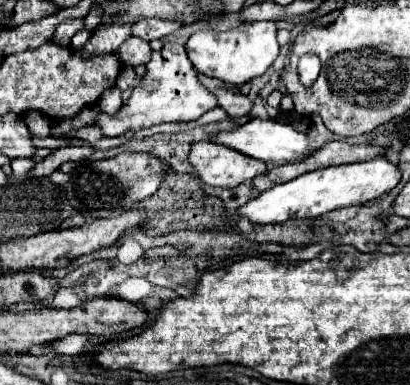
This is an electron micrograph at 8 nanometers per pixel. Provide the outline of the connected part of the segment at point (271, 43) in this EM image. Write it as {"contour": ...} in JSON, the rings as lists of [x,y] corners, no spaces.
{"contour":[[[273,20],[269,22],[249,22],[241,24],[227,32],[195,32],[187,42],[187,56],[193,68],[205,76],[219,78],[221,82],[241,86],[257,76],[263,76],[265,70],[273,64],[279,54],[277,44],[277,26]]]}

